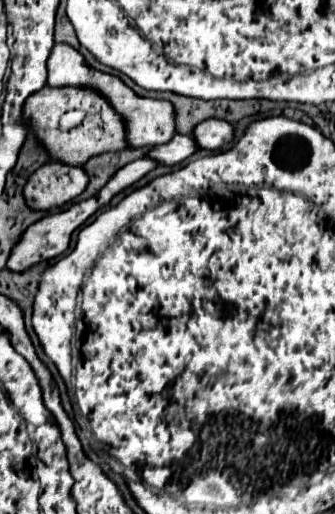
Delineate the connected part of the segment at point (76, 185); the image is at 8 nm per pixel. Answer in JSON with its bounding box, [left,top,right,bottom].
[24,162,90,210]

